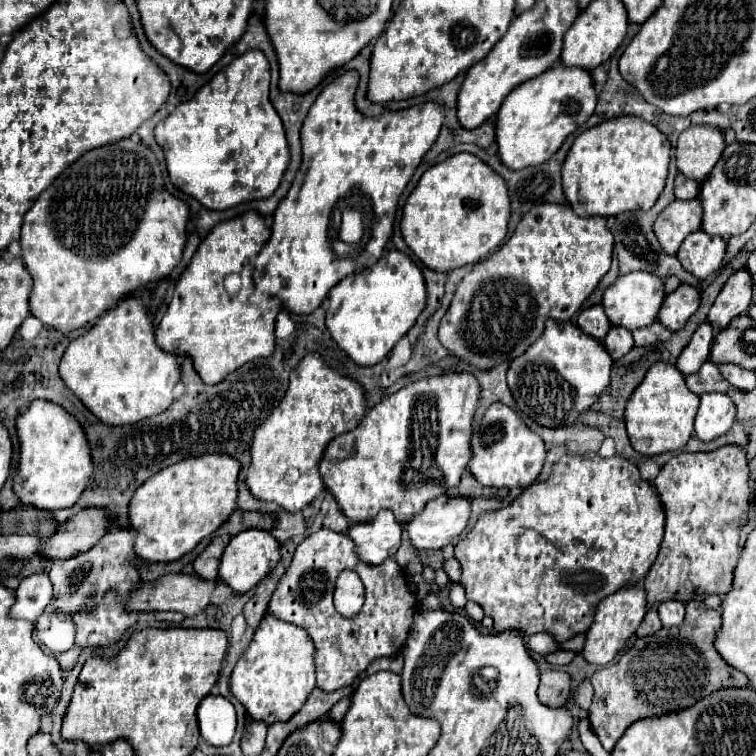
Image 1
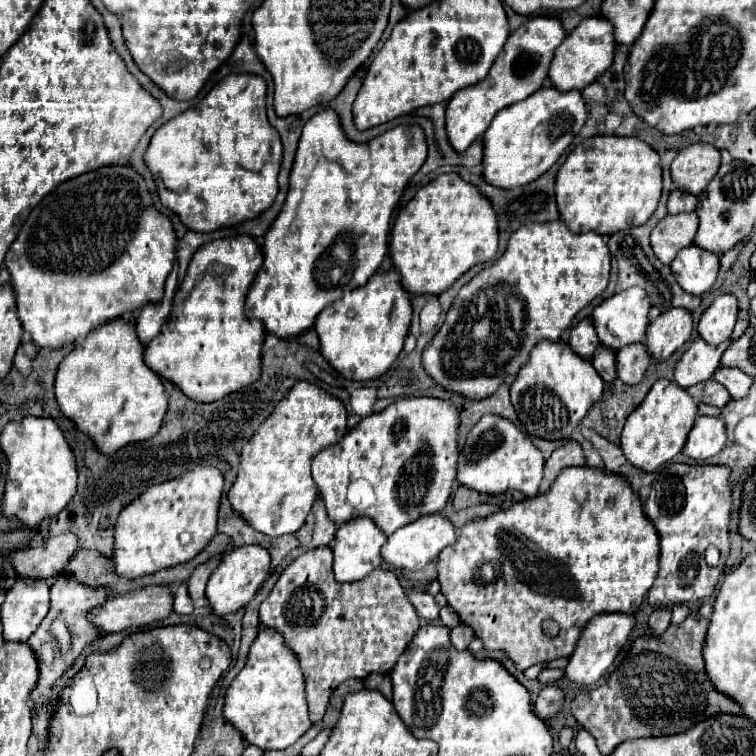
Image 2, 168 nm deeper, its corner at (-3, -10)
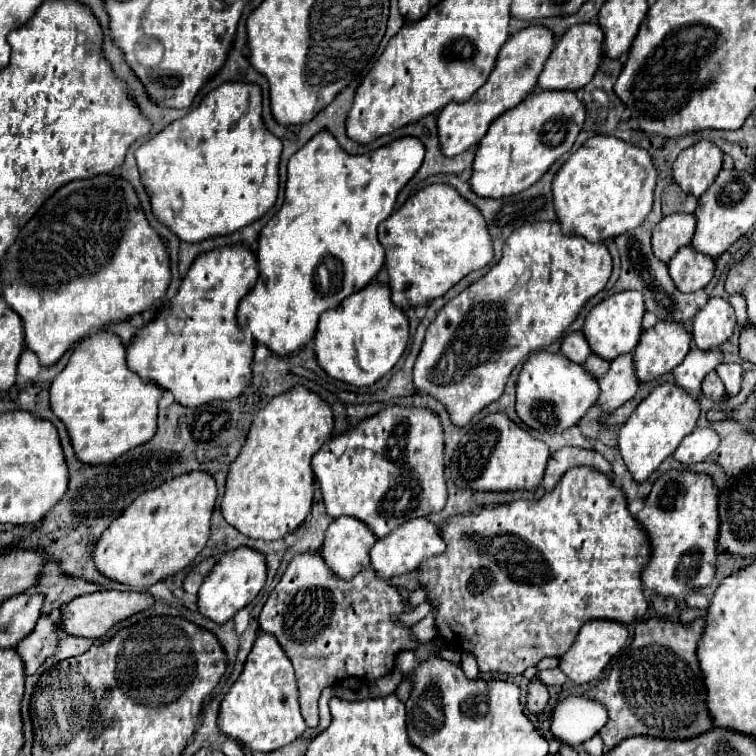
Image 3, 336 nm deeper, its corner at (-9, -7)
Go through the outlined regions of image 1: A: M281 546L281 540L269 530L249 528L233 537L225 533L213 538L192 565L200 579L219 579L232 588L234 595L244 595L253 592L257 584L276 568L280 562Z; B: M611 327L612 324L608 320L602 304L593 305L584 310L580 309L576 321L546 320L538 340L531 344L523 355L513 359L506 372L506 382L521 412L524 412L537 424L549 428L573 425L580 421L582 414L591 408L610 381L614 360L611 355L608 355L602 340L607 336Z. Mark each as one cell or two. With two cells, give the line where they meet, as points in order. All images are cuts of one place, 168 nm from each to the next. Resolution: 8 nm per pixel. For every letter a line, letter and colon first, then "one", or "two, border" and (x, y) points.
A: two, border (232, 537), (222, 551), (217, 569), (218, 578)
B: two, border (576, 321), (585, 332), (601, 340)

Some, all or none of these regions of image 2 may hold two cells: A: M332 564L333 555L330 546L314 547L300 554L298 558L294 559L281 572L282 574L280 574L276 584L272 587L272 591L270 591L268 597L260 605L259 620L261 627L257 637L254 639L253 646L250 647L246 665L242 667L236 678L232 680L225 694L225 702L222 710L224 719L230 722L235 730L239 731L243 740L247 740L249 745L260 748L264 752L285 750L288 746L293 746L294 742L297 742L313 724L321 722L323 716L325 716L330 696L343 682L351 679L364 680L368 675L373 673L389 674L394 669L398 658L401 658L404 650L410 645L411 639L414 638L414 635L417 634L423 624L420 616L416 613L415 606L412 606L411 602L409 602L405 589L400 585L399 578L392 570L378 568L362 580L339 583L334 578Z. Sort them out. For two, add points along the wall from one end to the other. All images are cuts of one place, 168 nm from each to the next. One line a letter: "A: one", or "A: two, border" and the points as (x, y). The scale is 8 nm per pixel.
A: two, border (261, 625), (280, 634), (294, 654), (303, 676), (305, 701), (312, 724)

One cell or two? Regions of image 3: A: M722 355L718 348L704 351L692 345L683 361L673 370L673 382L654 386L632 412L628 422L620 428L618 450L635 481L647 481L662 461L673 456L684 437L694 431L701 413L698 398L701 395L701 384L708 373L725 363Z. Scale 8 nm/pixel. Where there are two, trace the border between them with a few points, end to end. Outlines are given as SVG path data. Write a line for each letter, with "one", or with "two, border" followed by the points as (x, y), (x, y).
A: two, border (673, 382), (685, 389), (697, 397)

